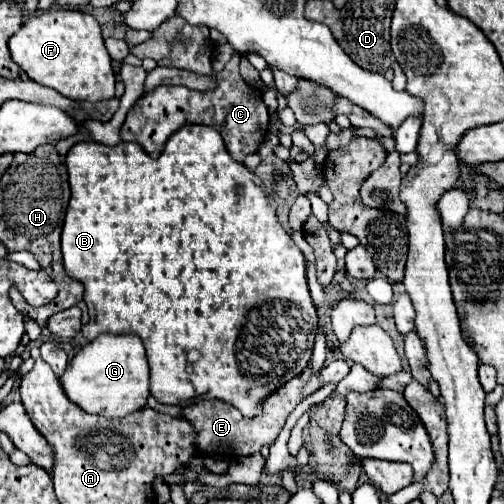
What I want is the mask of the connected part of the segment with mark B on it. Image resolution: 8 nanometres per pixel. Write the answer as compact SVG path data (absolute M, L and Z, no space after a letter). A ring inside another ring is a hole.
M183 126L177 130L165 144L161 156L149 158L147 152L135 142L119 142L117 146L105 146L99 142L79 142L65 156L71 200L67 206L63 232L61 232L61 252L63 252L63 268L71 278L77 278L85 286L83 302L87 304L89 322L83 326L83 336L87 340L97 338L99 334L137 334L147 350L149 368L151 368L151 394L163 404L185 406L191 400L203 398L221 398L235 408L239 408L245 416L257 414L257 402L269 396L269 392L277 390L285 380L301 374L307 362L311 360L313 340L317 330L317 312L307 288L305 276L305 256L299 246L293 242L291 234L279 224L275 214L275 202L269 194L263 192L257 176L243 164L235 162L223 144L221 134L211 126ZM191 352L197 352L199 358L189 358Z

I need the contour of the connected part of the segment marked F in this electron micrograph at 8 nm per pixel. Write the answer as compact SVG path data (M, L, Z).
M61 8L61 10L45 10L39 16L31 16L27 22L23 22L19 32L15 32L11 36L9 50L11 50L11 56L13 56L15 64L31 80L35 80L39 84L45 84L45 86L61 92L63 96L67 96L71 100L99 102L99 100L107 100L107 98L115 96L115 74L113 74L113 68L111 68L111 58L109 58L109 52L103 44L99 22L91 14Z

